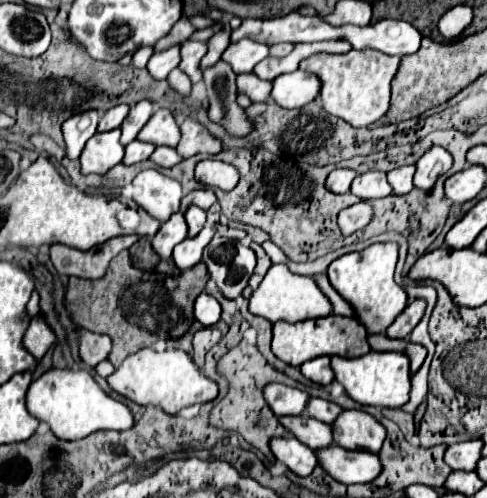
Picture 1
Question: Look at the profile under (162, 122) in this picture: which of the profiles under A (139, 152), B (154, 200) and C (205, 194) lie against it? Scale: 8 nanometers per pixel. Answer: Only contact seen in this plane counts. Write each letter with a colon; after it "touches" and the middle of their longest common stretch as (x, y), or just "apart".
A: touches (147, 141)
B: apart
C: apart

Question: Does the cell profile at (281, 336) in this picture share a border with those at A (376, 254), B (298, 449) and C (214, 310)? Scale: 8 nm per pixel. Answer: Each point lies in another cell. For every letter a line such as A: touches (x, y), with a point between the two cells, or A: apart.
A: touches (363, 325)
B: apart
C: apart

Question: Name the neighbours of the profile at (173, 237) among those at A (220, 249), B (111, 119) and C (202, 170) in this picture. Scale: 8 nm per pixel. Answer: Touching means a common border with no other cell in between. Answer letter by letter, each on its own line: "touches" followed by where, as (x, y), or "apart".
A: apart
B: apart
C: apart

